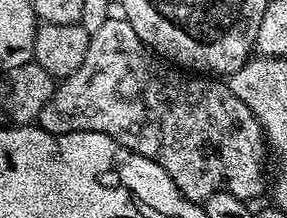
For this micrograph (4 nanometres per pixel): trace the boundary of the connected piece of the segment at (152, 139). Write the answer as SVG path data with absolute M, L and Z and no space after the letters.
M111 18L92 32L89 49L79 70L64 77L54 87L47 106L39 110L35 124L56 136L72 132L107 134L107 138L119 142L119 146L143 158L151 158L151 162L159 162L159 166L171 174L171 182L175 182L189 200L204 202L211 194L226 192L235 194L240 200L253 202L267 188L265 131L255 114L235 98L228 83L205 74L186 74L170 66L143 43L123 18Z

